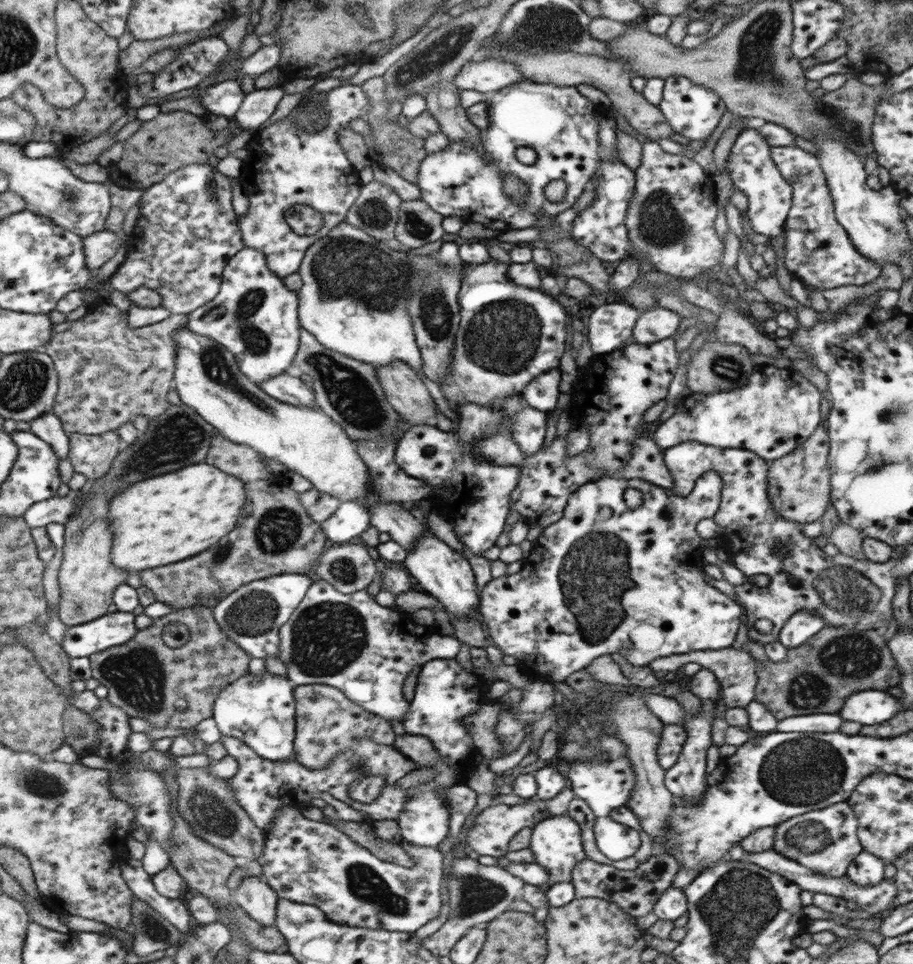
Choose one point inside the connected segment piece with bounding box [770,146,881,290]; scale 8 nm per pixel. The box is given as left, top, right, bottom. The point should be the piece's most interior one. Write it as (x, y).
(819, 253)

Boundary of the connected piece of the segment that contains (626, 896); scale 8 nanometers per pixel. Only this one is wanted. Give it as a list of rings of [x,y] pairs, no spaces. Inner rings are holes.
[[[654,854],[646,862],[643,862],[634,870],[620,870],[610,866],[594,862],[588,858],[578,862],[572,869],[572,886],[577,898],[594,897],[618,905],[630,917],[644,916],[653,912],[656,900],[664,894],[670,886],[680,866],[677,860],[668,854]]]

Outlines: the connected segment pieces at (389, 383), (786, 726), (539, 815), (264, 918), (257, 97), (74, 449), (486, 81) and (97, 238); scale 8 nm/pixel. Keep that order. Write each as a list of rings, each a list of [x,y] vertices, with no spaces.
[[[396,360],[376,368],[376,377],[384,387],[384,395],[401,418],[411,425],[427,425],[438,416],[435,400],[426,383],[414,368]]]
[[[808,714],[790,716],[777,722],[778,732],[819,732],[829,733],[839,731],[844,720],[838,714]]]
[[[534,798],[534,801],[526,801],[523,804],[506,805],[502,803],[494,803],[482,810],[476,816],[474,825],[466,834],[468,847],[472,854],[479,856],[494,856],[496,858],[504,857],[510,850],[508,844],[522,828],[533,828],[538,822],[546,820],[550,817],[550,812],[546,807],[545,800]]]
[[[244,877],[232,894],[234,902],[250,919],[264,927],[277,924],[278,895],[263,877]]]
[[[280,85],[265,89],[255,88],[246,93],[238,112],[234,115],[241,130],[252,130],[266,122],[266,119],[276,112],[284,94],[286,92]]]
[[[117,431],[104,434],[68,433],[68,459],[76,473],[83,474],[90,482],[108,473],[116,454],[120,452]]]
[[[470,59],[452,82],[461,90],[477,90],[482,93],[493,94],[496,91],[525,80],[520,70],[500,59]]]
[[[101,230],[86,236],[83,243],[86,266],[90,266],[90,269],[99,269],[118,252],[118,248],[122,245],[122,237],[110,230]]]

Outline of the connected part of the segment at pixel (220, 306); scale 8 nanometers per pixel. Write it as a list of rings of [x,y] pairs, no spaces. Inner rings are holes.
[[[246,248],[226,267],[222,294],[188,315],[186,327],[224,345],[240,363],[242,374],[256,384],[282,372],[295,372],[292,362],[300,348],[299,295],[270,271],[261,250]]]

